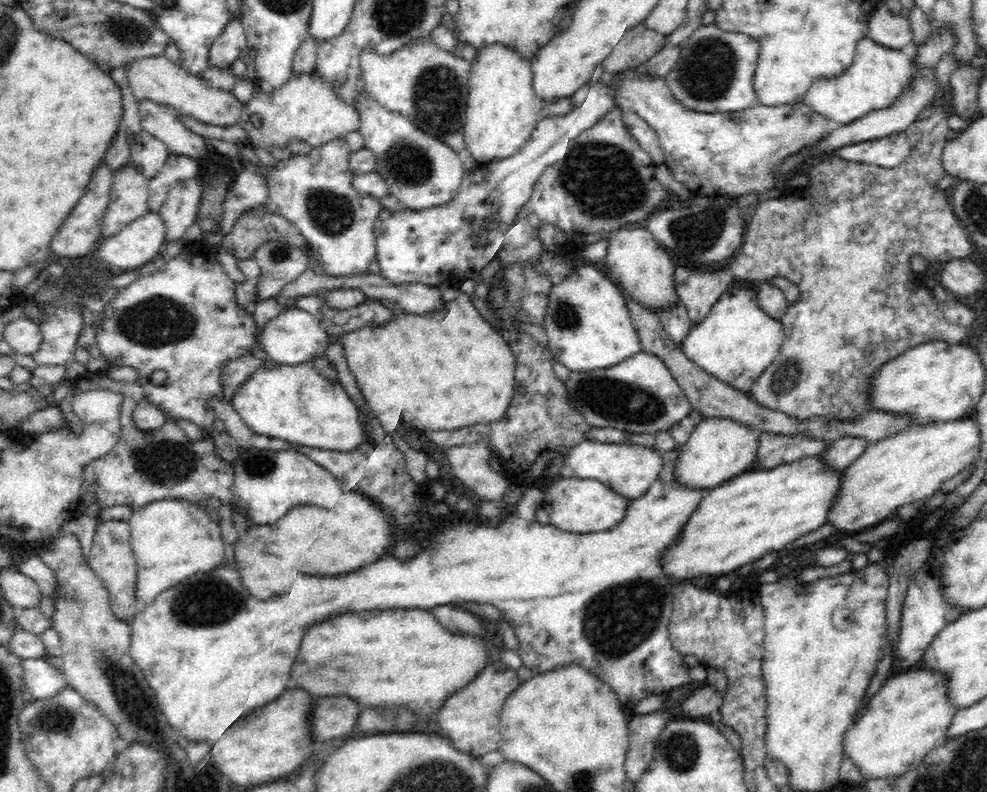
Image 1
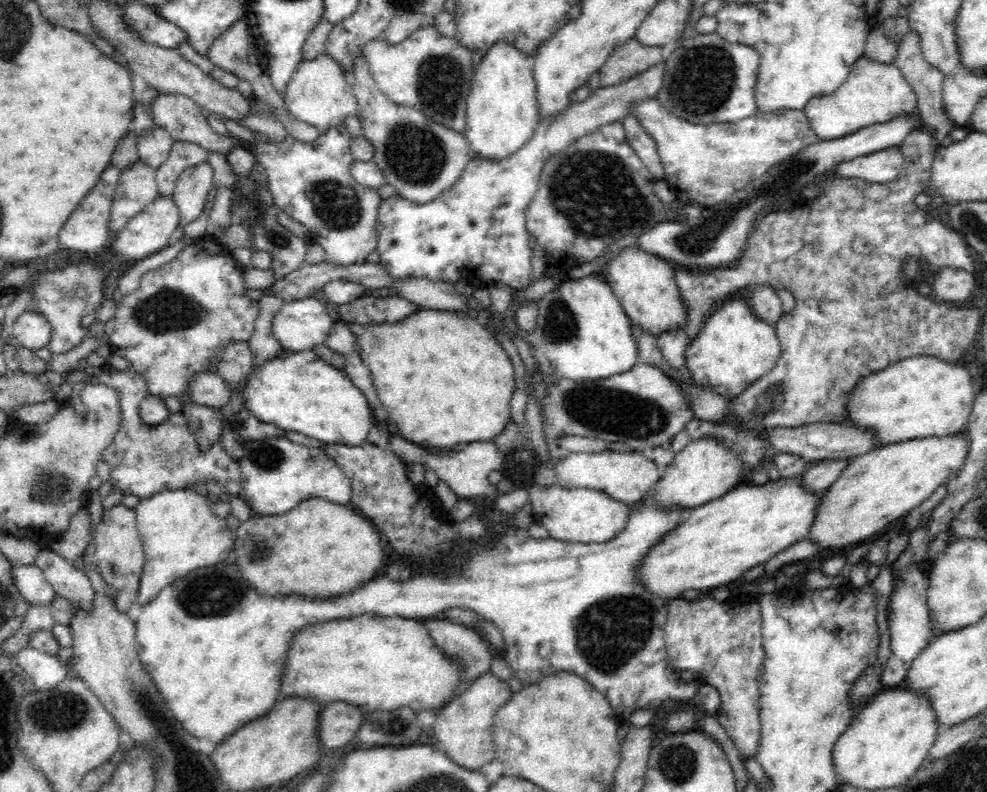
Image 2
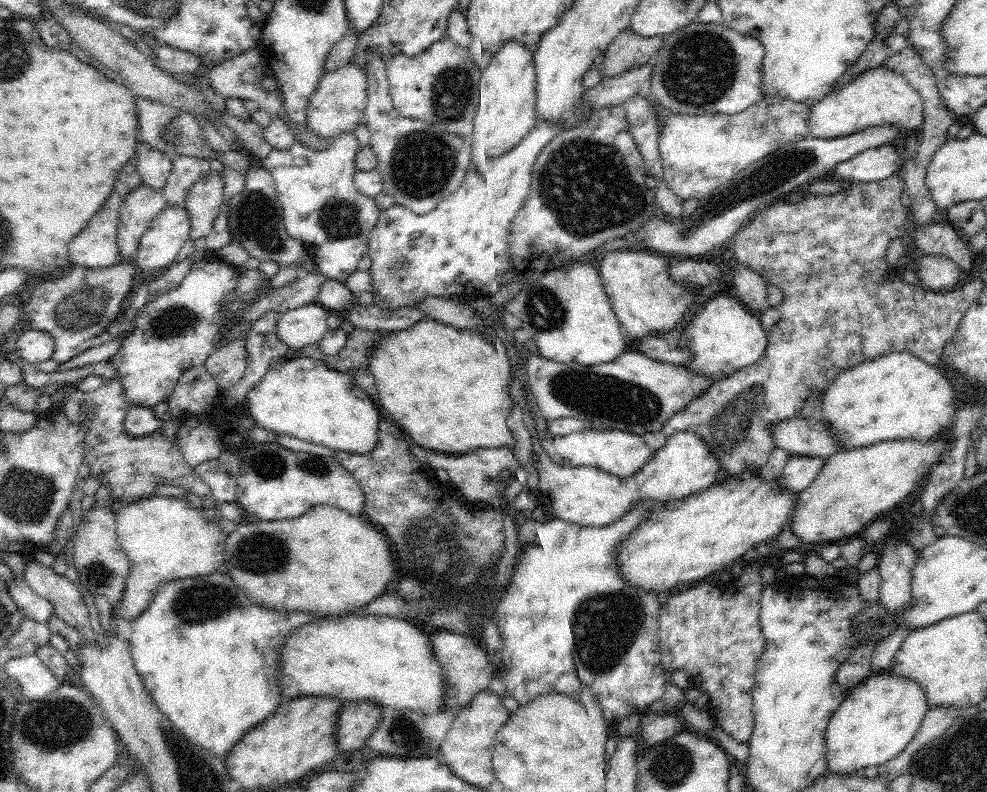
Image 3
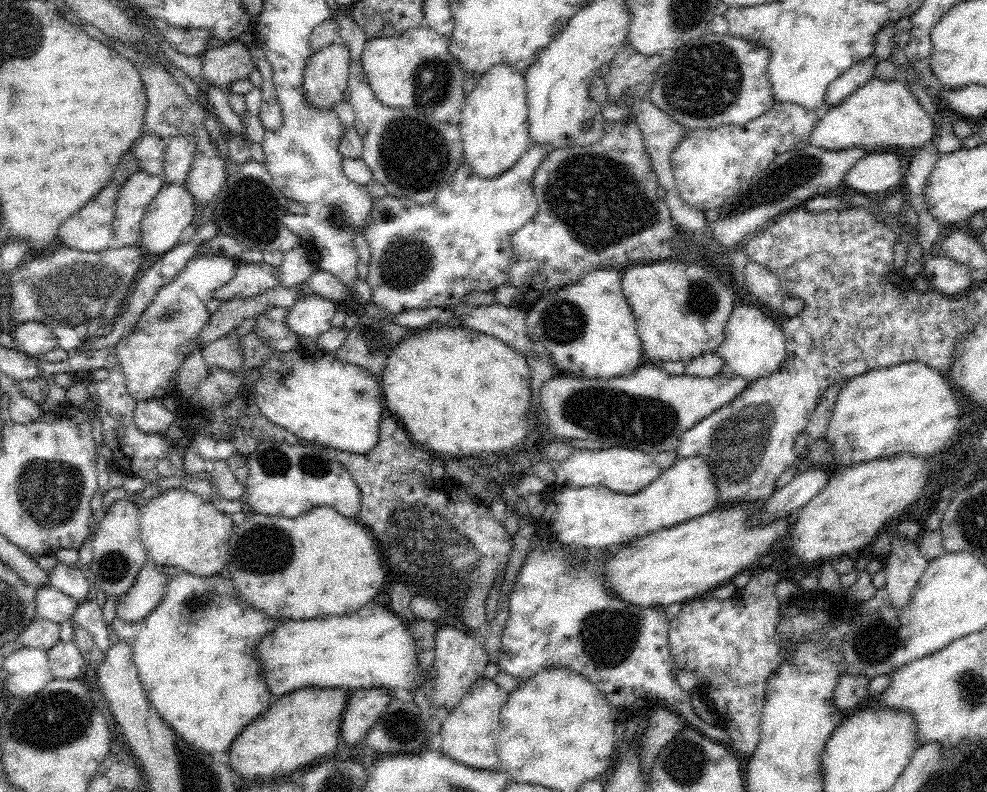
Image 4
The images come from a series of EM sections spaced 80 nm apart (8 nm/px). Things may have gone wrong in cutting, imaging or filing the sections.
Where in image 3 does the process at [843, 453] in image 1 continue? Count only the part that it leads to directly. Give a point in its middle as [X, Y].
[800, 471]

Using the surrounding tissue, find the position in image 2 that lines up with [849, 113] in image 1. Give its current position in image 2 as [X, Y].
[843, 123]

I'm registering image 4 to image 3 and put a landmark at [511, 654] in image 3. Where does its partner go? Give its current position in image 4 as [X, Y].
[510, 638]

